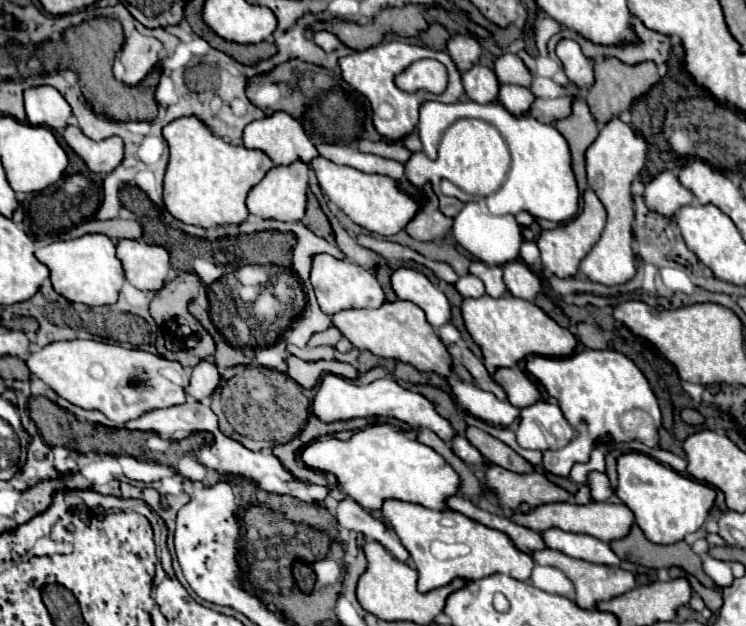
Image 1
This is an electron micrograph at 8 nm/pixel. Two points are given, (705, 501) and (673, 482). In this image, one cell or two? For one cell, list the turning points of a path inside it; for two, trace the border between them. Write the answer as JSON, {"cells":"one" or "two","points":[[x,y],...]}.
{"cells":"one","points":[[686,498]]}

